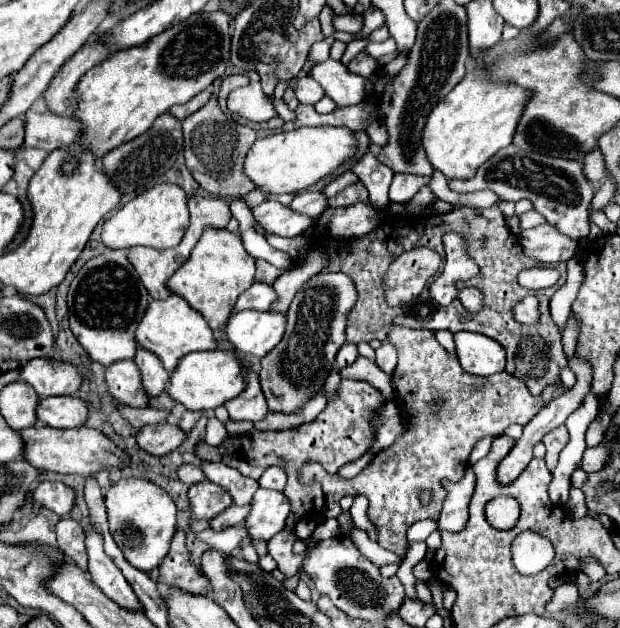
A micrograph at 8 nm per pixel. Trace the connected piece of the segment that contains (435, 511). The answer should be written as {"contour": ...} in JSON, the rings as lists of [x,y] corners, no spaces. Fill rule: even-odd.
{"contour":[[[393,327],[387,341],[395,345],[399,355],[399,363],[393,371],[395,401],[409,415],[409,427],[397,443],[377,453],[359,475],[351,479],[325,475],[321,485],[327,501],[339,501],[347,495],[365,495],[369,499],[369,517],[379,529],[379,545],[403,557],[407,529],[415,521],[439,517],[441,503],[447,495],[441,481],[449,479],[457,483],[463,477],[469,453],[477,441],[503,435],[511,423],[527,425],[535,413],[551,399],[563,395],[565,389],[563,385],[547,387],[539,397],[533,397],[521,379],[505,371],[491,377],[469,375],[459,367],[457,357],[437,343],[433,331]],[[433,399],[443,401],[439,415],[433,415],[429,407]],[[423,489],[433,491],[433,503],[429,507],[419,503],[419,491]]]}

